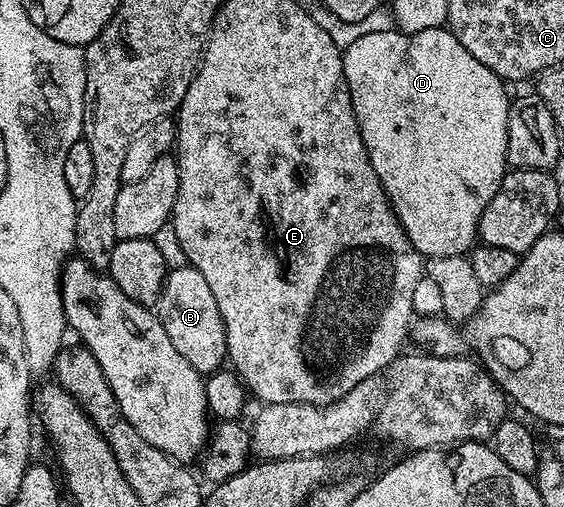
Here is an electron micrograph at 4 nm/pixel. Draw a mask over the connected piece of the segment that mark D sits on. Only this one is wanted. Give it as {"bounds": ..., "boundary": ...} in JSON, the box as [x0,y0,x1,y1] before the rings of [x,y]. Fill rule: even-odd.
{"bounds":[342,28,510,259],"boundary":[[[395,28],[387,30],[386,32],[374,32],[371,30],[366,36],[354,40],[354,44],[343,47],[342,53],[344,55],[344,75],[346,76],[346,84],[350,88],[350,100],[354,108],[354,116],[358,120],[358,128],[362,132],[362,144],[366,144],[366,152],[370,156],[370,164],[374,164],[374,172],[378,176],[382,188],[388,194],[388,202],[392,206],[392,211],[398,216],[398,220],[402,224],[402,228],[406,232],[410,244],[414,244],[416,251],[425,259],[437,258],[438,256],[467,255],[469,251],[477,245],[482,212],[486,208],[486,204],[490,204],[490,200],[494,200],[494,192],[498,192],[500,181],[503,180],[506,171],[509,169],[506,140],[508,139],[508,104],[510,101],[510,94],[504,91],[504,87],[506,87],[505,83],[498,75],[492,72],[490,68],[486,68],[485,64],[476,60],[474,56],[470,56],[470,52],[466,52],[466,48],[462,48],[462,44],[452,35],[452,31],[447,28],[426,28],[426,32],[414,32],[413,34],[401,34],[400,31]]]}

